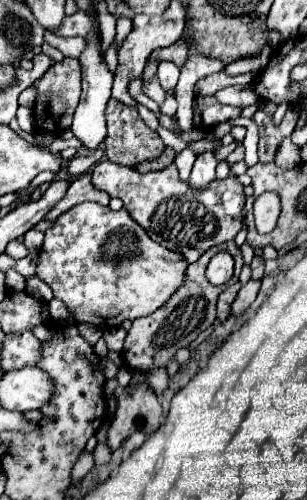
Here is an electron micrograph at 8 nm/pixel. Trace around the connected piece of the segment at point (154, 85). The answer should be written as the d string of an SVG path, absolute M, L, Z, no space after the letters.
M156 76L150 78L148 82L142 82L142 92L144 92L148 98L152 98L156 104L162 104L164 98L166 98L166 90L160 86L160 82L158 82Z

